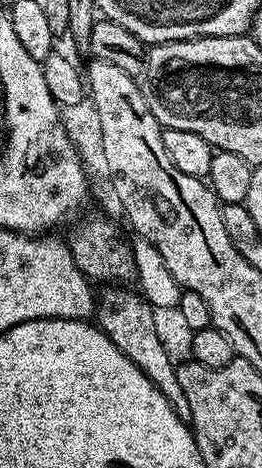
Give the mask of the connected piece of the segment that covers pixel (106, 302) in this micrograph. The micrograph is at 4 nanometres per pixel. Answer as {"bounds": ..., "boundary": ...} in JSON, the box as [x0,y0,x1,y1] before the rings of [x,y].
{"bounds":[96,288,191,423],"boundary":[[[108,288],[99,297],[96,306],[96,320],[99,327],[106,336],[112,338],[112,342],[130,361],[136,363],[145,376],[160,390],[168,399],[169,404],[176,411],[177,417],[181,421],[189,423],[191,420],[191,410],[189,409],[188,398],[184,395],[179,382],[176,379],[177,369],[168,354],[164,351],[162,343],[156,333],[154,323],[154,308],[149,302],[135,291],[124,288]]]}

